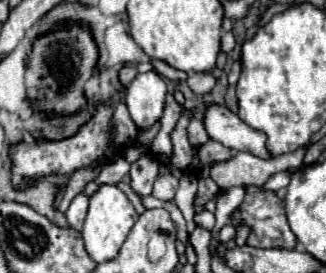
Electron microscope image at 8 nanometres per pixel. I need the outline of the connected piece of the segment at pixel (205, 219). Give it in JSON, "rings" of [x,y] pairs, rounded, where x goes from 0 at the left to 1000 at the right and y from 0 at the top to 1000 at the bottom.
{"rings":[[[626,769],[626,777],[607,780],[595,788],[595,810],[604,824],[632,835],[647,846],[660,824],[660,791],[653,780]]]}

